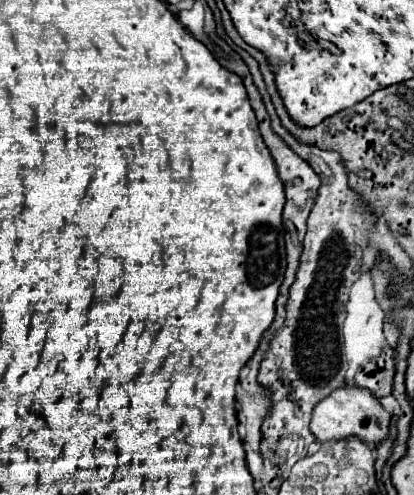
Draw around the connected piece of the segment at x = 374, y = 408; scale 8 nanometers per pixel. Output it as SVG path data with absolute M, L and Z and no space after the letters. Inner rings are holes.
M342 385L338 389L334 389L328 397L320 399L312 411L312 421L310 421L310 431L314 433L314 437L318 441L330 441L334 437L362 437L362 441L366 441L368 445L376 445L378 441L382 441L388 433L388 423L390 423L390 415L388 411L382 407L380 399L358 385Z

